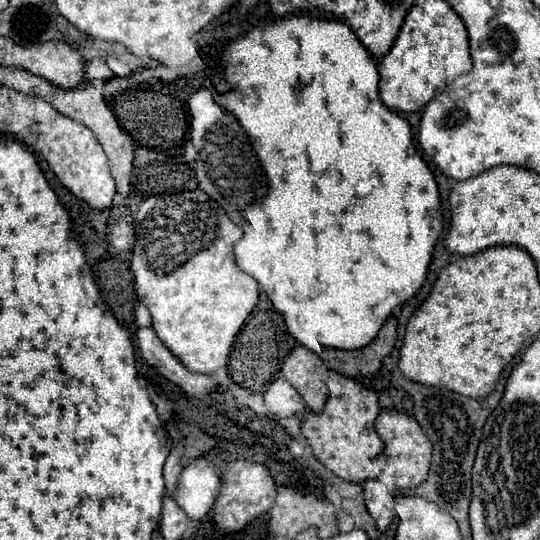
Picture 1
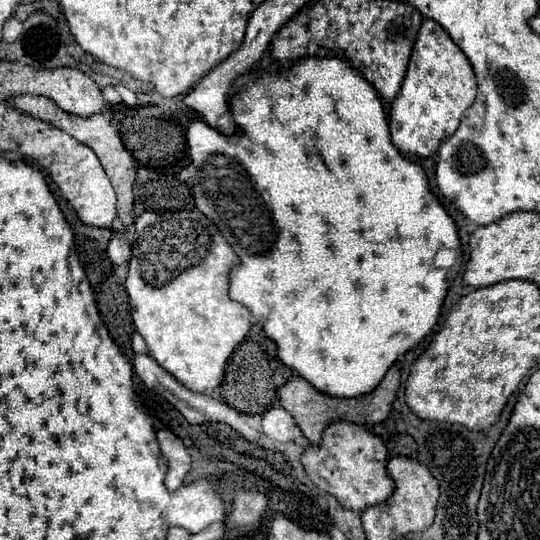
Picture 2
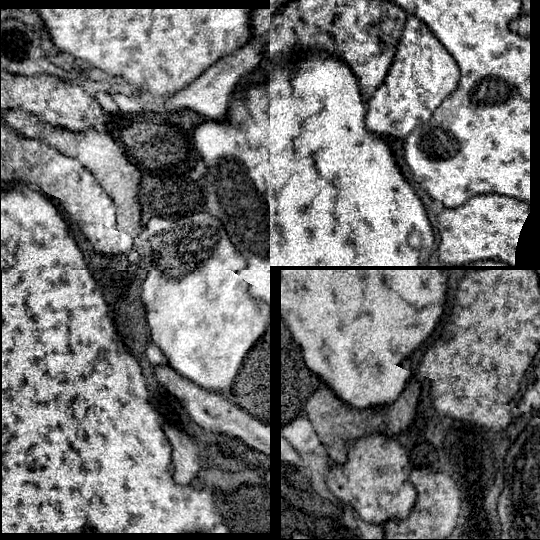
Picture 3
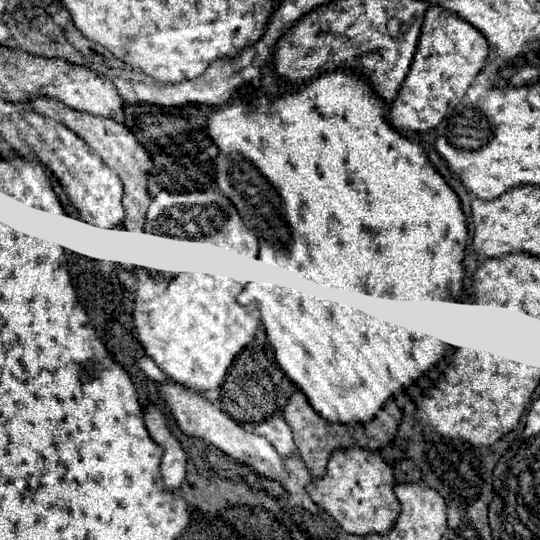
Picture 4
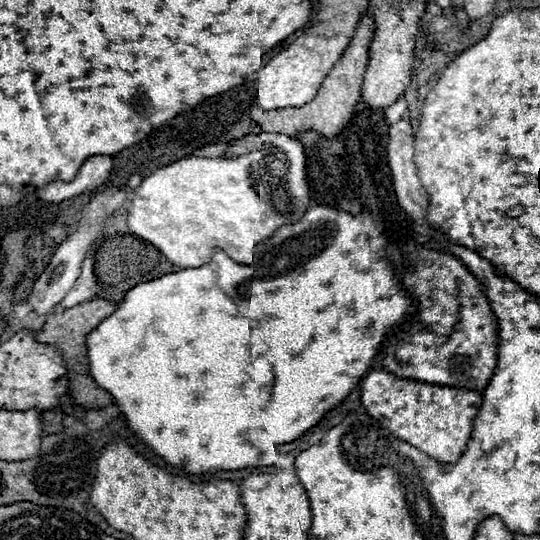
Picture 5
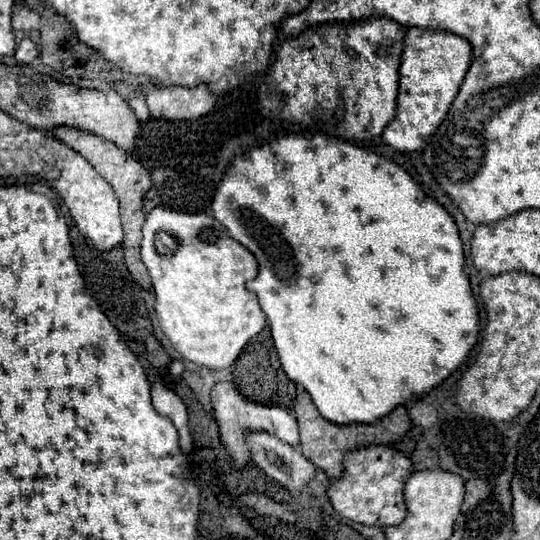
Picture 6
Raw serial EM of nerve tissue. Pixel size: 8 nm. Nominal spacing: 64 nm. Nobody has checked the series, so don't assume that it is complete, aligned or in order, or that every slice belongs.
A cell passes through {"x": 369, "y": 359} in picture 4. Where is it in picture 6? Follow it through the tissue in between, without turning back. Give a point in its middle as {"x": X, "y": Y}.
{"x": 365, "y": 293}

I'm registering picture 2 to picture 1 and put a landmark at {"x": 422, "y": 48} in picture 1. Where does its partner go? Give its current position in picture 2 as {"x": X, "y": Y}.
{"x": 427, "y": 86}

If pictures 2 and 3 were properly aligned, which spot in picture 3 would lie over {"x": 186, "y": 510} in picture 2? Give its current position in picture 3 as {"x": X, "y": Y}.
{"x": 192, "y": 513}

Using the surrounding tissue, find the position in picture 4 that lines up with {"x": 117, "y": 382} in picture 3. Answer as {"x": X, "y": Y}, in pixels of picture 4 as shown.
{"x": 105, "y": 395}

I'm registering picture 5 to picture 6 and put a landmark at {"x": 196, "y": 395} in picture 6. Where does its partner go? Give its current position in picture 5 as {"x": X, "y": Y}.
{"x": 108, "y": 199}

